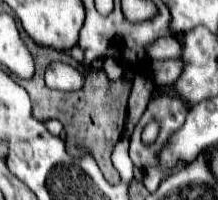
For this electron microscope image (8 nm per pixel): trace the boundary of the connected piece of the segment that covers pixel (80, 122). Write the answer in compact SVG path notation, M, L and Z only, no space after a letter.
M39 53L37 55L37 71L31 79L19 79L19 83L27 89L31 101L33 101L33 113L37 119L41 121L49 121L49 119L57 119L63 123L63 129L67 133L67 141L69 141L69 153L73 155L85 155L85 151L89 151L89 155L93 155L93 159L97 159L97 165L101 167L105 179L109 183L119 183L121 177L117 173L117 169L111 163L111 151L117 145L117 141L123 135L123 121L127 115L127 99L131 93L131 81L127 81L125 77L111 81L107 79L105 71L93 71L87 75L85 85L77 91L77 93L59 93L53 91L45 85L43 81L43 67L47 67L49 55L47 53Z

